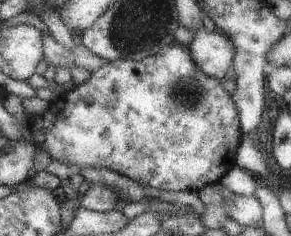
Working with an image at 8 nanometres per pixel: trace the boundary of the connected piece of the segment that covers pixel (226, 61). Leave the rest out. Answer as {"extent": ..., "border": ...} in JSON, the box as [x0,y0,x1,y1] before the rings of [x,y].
{"extent":[188,24,235,80],"border":[[[202,24],[188,48],[199,68],[213,78],[223,80],[233,64],[235,47],[231,36],[219,29],[210,32]]]}

